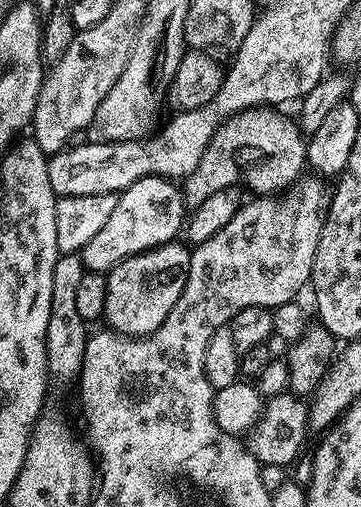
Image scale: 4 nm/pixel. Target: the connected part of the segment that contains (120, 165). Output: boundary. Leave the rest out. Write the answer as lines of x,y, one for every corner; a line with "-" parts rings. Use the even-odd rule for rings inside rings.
231,90
219,91
207,106
179,112
159,137
152,137
146,144
139,140
90,140
80,147
68,145
48,157
49,184
56,199
61,199
69,196
101,196
122,192
130,182
136,182
138,178
147,178
150,174
158,174
160,178
172,180
186,179
188,174
192,174
199,167
201,156
215,132
216,125
246,106
247,102
243,99
243,94
239,94
239,90
235,90
235,94
231,94
-
147,144
148,146
143,146

